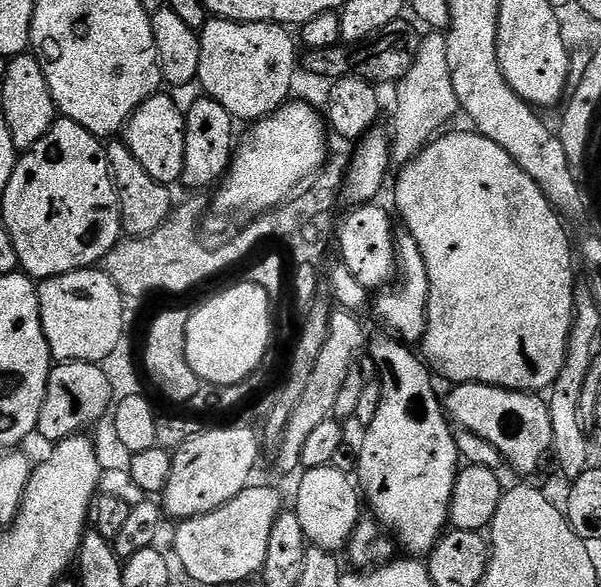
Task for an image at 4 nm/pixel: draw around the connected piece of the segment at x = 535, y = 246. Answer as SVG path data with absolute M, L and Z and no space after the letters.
M452 131L444 132L442 135L435 138L430 145L426 145L425 148L415 156L412 161L407 162L398 170L399 178L395 181L395 205L399 208L399 213L403 216L406 232L411 234L413 239L417 239L417 247L421 247L421 255L425 255L425 267L429 271L429 295L427 296L427 330L423 336L421 342L421 357L424 362L436 374L439 373L445 380L451 381L450 383L470 383L472 385L496 385L499 389L514 389L521 393L529 393L532 391L547 391L550 390L551 384L557 379L557 375L561 375L561 367L565 363L567 358L567 348L571 342L571 331L575 327L575 295L577 292L577 286L575 286L575 265L571 262L571 241L567 238L567 233L563 230L563 225L560 214L551 206L550 201L547 200L547 196L539 190L539 184L530 177L530 175L524 171L511 156L505 152L501 147L497 147L497 143L493 143L487 137L481 136L474 131L468 131L468 133L451 133Z

